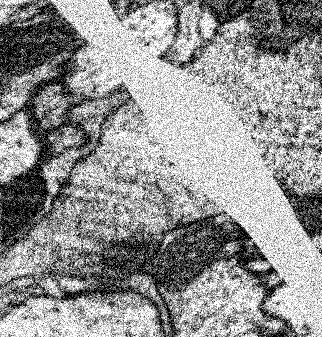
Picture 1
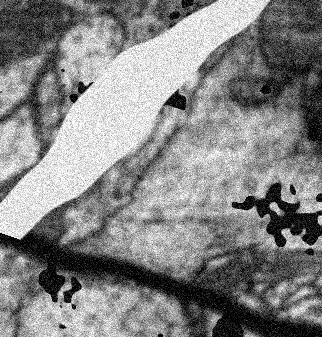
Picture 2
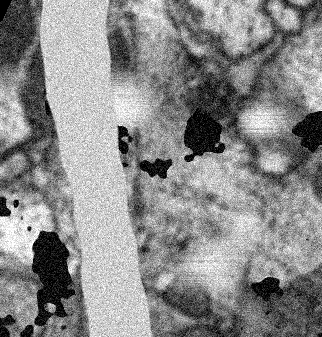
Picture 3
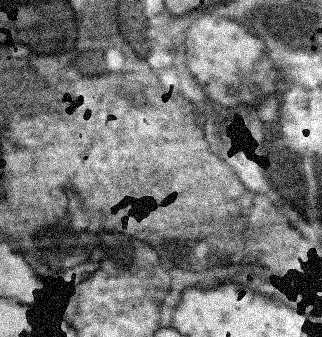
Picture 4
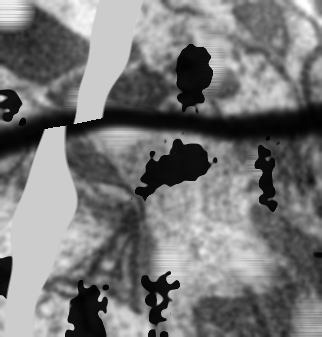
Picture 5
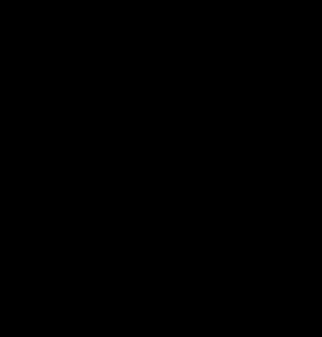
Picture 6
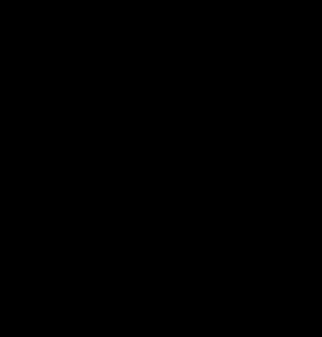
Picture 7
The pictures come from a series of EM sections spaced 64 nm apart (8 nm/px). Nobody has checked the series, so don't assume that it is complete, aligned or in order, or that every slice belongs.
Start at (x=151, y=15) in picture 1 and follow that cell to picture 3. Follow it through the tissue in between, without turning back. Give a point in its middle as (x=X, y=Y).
(x=18, y=224)

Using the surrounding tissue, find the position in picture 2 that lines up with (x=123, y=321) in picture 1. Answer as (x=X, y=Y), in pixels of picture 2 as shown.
(x=160, y=306)

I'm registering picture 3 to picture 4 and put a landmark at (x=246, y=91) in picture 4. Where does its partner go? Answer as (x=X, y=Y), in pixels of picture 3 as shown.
(x=16, y=181)

